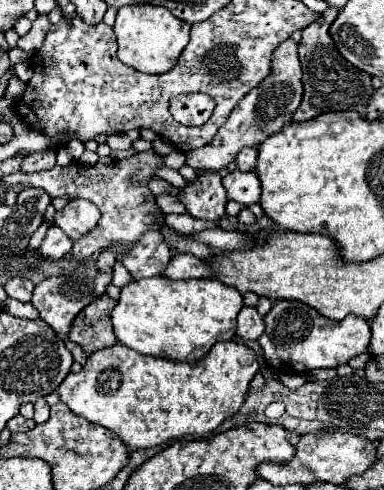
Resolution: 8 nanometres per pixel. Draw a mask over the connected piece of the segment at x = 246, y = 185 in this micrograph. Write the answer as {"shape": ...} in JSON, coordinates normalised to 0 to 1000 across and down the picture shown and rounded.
{"shape":[[[596,351],[581,359],[581,380],[591,388],[591,408],[612,408],[633,420],[654,420],[674,412],[680,371],[664,351]]]}

